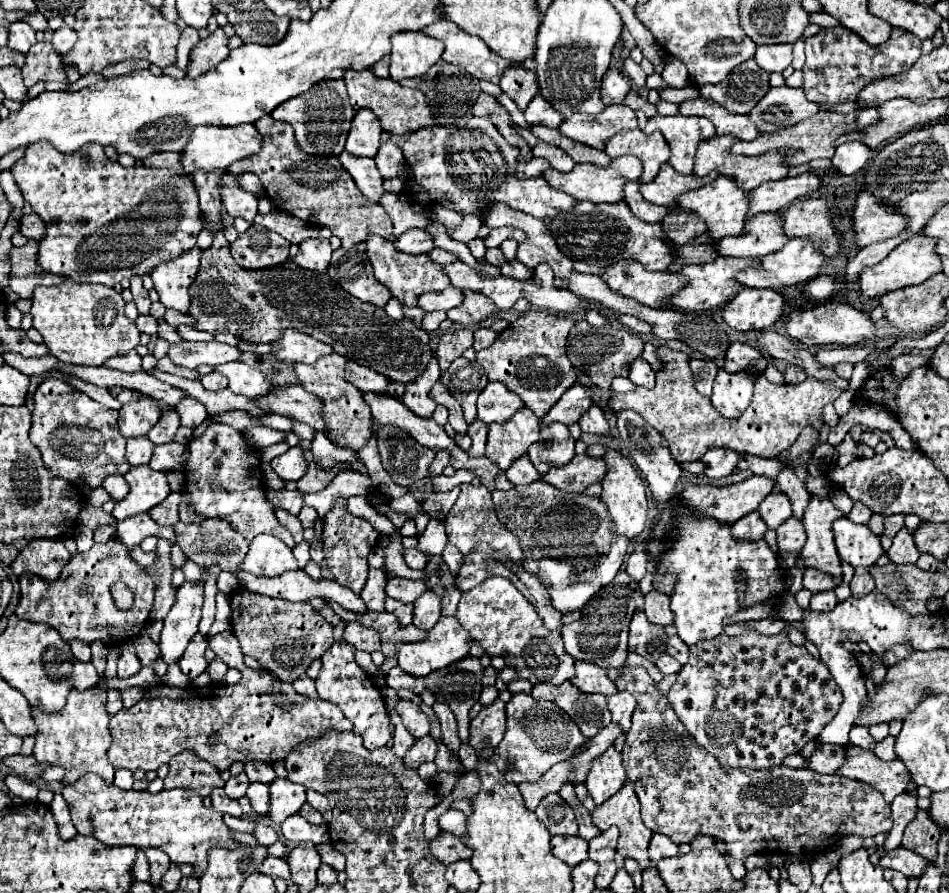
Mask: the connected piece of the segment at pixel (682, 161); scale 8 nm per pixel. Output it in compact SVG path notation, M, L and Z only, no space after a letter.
M654 115L644 131L662 131L664 139L670 145L670 165L682 173L692 175L694 171L694 151L700 145L700 141L706 141L716 135L716 129L712 123L704 117L684 117L684 115Z

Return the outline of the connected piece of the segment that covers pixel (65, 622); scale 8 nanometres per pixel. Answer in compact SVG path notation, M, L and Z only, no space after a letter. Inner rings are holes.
M110 539L108 543L96 543L90 551L76 553L64 565L60 579L48 583L36 575L22 575L20 577L20 601L16 605L16 615L26 621L34 623L48 623L54 627L60 637L70 643L74 639L92 643L104 641L106 645L124 643L140 635L146 629L152 613L154 603L154 581L142 573L142 569L132 561L128 547L118 541ZM122 581L134 593L134 605L126 611L118 609L110 587L112 583Z

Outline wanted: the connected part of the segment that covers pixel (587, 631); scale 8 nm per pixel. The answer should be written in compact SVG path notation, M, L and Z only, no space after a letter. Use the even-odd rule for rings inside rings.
M624 569L618 571L616 579L600 591L594 599L590 599L584 609L582 617L574 623L568 623L562 627L564 647L574 659L584 659L590 663L596 663L598 667L620 667L626 661L628 655L628 623L632 619L632 613L644 609L644 593L638 587L638 581L634 581Z

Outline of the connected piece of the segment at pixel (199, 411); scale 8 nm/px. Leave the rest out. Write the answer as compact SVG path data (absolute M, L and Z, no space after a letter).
M192 397L182 399L182 403L178 403L174 409L178 411L182 425L190 427L190 429L198 427L206 419L206 407L200 401L192 399Z

